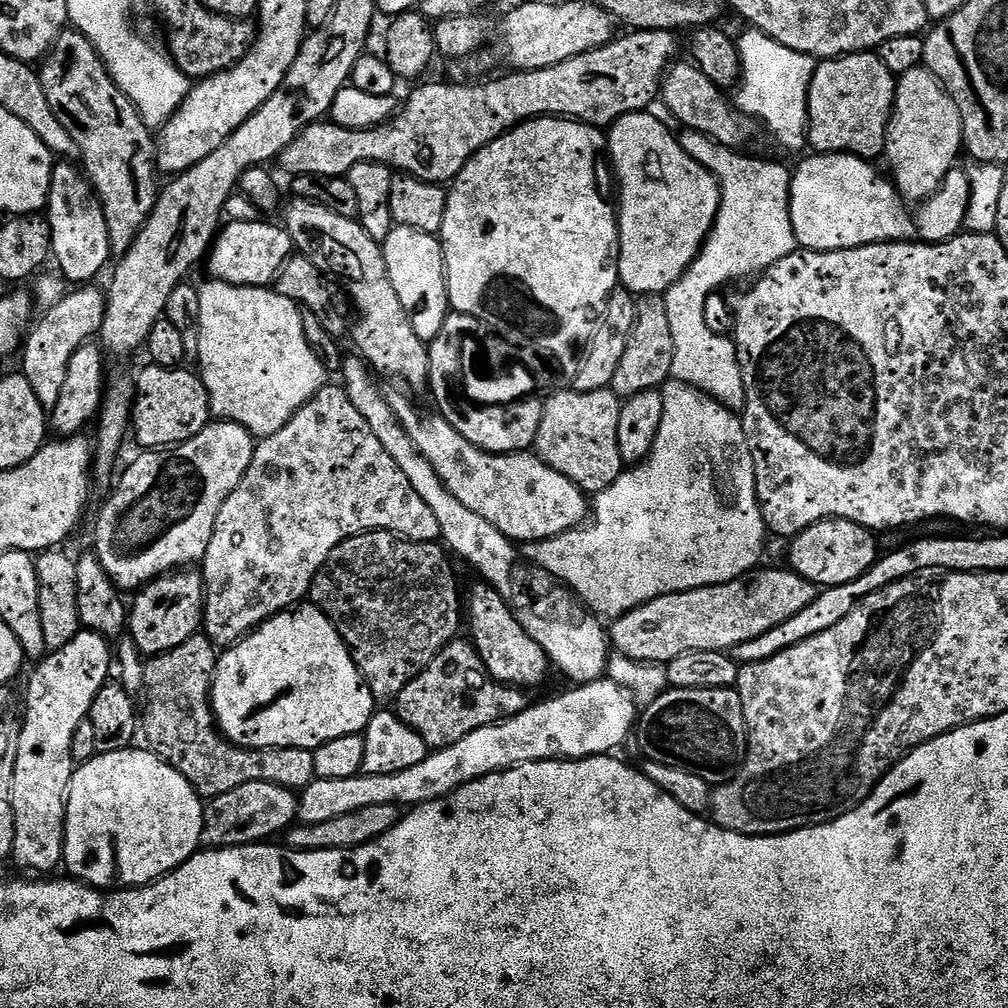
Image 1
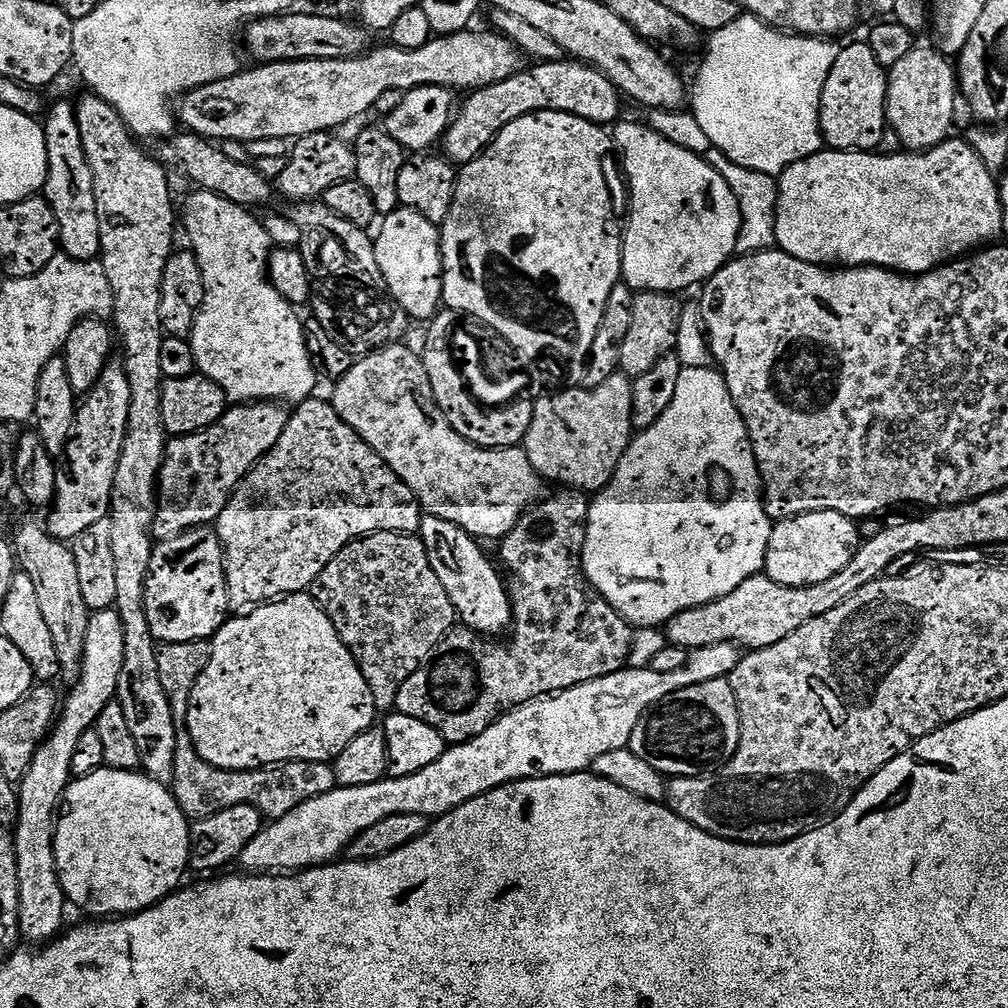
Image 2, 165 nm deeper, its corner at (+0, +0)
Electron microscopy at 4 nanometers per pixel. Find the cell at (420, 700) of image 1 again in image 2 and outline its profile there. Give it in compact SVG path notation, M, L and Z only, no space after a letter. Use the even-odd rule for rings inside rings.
M560 490L557 492L560 492L557 496L552 496L549 500L541 499L539 502L533 504L520 517L520 520L514 526L514 530L510 530L510 534L506 534L504 539L499 541L498 544L501 560L499 560L499 563L503 565L506 572L506 567L508 567L509 573L507 572L507 575L510 577L510 580L510 575L512 575L513 580L511 580L510 584L512 615L515 620L514 631L511 633L511 636L513 635L512 640L506 641L505 644L496 644L500 642L492 638L485 638L480 633L473 632L470 628L457 626L440 643L440 647L432 659L427 664L423 664L417 672L410 674L410 678L406 678L406 682L402 682L402 686L398 690L395 711L402 714L410 714L410 718L422 718L422 722L434 726L434 730L438 730L438 734L442 734L442 738L449 745L465 744L467 740L472 740L478 734L485 732L505 712L513 712L516 708L521 708L523 704L529 704L532 700L542 700L545 696L564 692L567 688L573 688L582 682L606 678L610 674L621 672L624 668L629 667L628 659L630 658L630 650L632 649L633 625L624 620L622 614L618 610L614 610L614 606L610 606L610 602L606 602L606 598L599 596L595 588L584 576L584 539L588 530L589 497L579 490Z

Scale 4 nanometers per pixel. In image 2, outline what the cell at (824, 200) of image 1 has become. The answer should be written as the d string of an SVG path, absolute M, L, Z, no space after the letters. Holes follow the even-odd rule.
M949 138L943 140L938 146L928 149L926 152L910 152L905 151L904 156L876 156L875 151L870 152L838 152L835 150L821 150L815 152L810 158L794 162L794 166L790 166L785 172L781 172L778 177L778 191L776 193L776 243L775 247L781 252L790 254L794 258L798 258L802 262L810 262L811 264L819 264L821 266L835 266L837 269L842 268L891 268L893 272L907 274L909 276L920 276L923 272L933 272L935 268L939 268L945 262L951 262L957 258L963 257L965 254L971 253L973 250L979 249L981 246L987 245L1000 231L1004 228L1004 216L1006 209L1000 201L1000 186L997 177L991 170L984 165L982 158L978 158L978 154L974 154L974 150L962 138Z

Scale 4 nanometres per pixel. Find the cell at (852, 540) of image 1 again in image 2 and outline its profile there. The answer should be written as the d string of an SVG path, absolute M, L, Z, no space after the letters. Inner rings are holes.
M807 512L801 516L775 521L770 534L770 546L766 550L763 575L791 588L809 588L818 582L826 582L826 578L834 578L838 570L846 570L850 558L854 558L854 554L860 549L862 535L856 528L859 528L857 521L837 512Z

